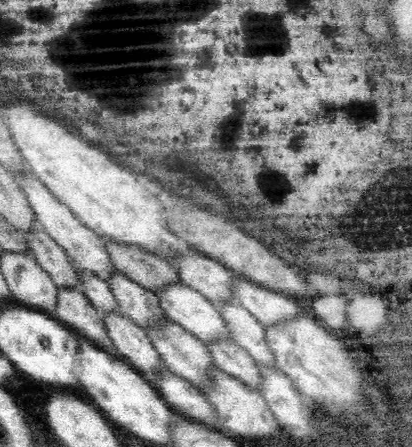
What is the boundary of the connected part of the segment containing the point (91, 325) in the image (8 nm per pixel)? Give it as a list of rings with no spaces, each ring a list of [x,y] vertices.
[[[61,288],[56,301],[53,316],[62,324],[73,330],[77,336],[85,337],[111,355],[124,359],[108,335],[101,312],[81,290]]]

